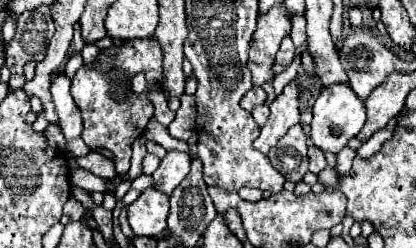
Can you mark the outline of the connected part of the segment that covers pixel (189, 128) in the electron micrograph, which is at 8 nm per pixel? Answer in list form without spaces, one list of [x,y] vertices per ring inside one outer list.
[[[181,95],[181,107],[177,111],[177,117],[167,127],[169,135],[175,137],[175,139],[181,139],[181,141],[187,141],[195,131],[193,127],[195,126],[196,116],[197,109],[193,95]]]

